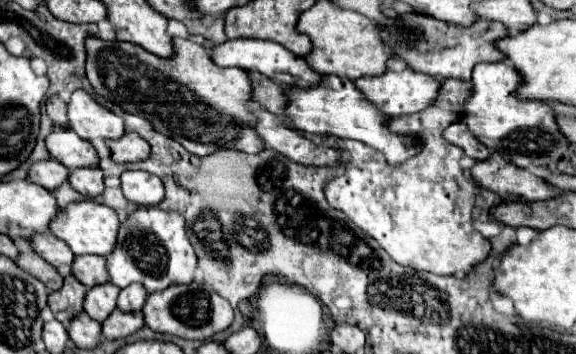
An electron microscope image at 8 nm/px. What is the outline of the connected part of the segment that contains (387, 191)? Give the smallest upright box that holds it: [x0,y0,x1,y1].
[326,80,492,276]

